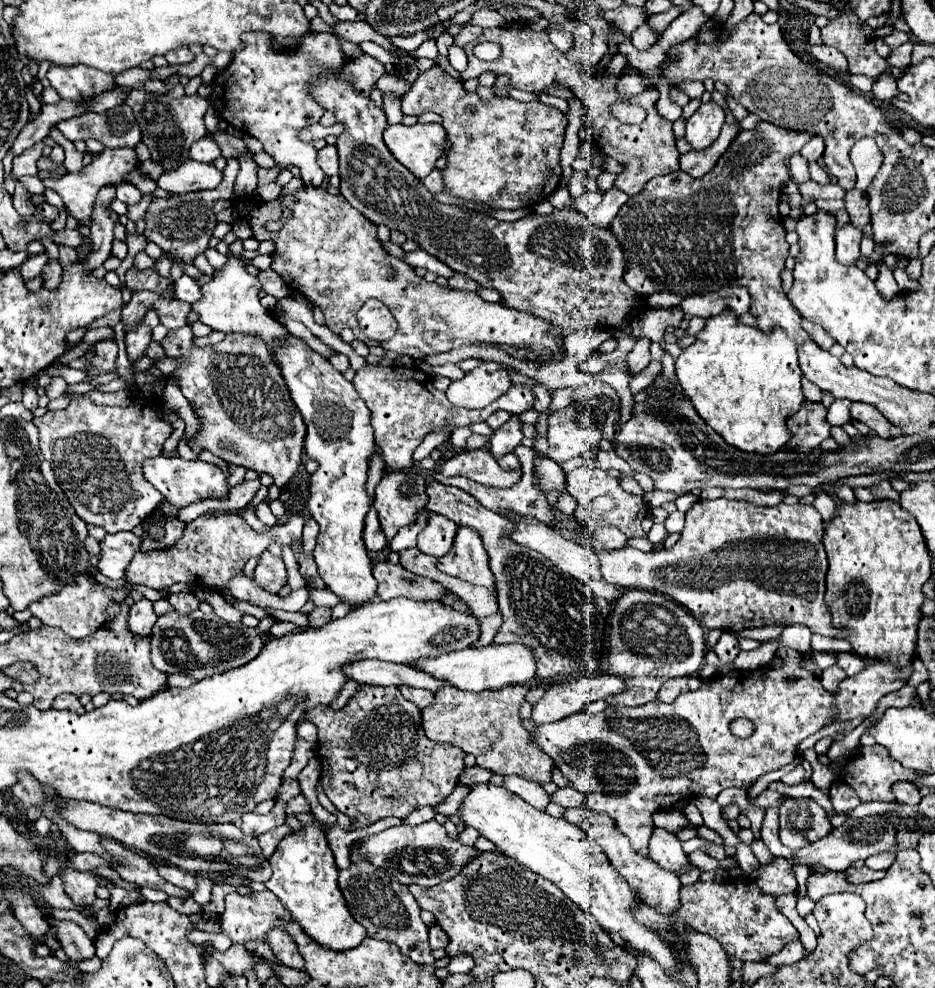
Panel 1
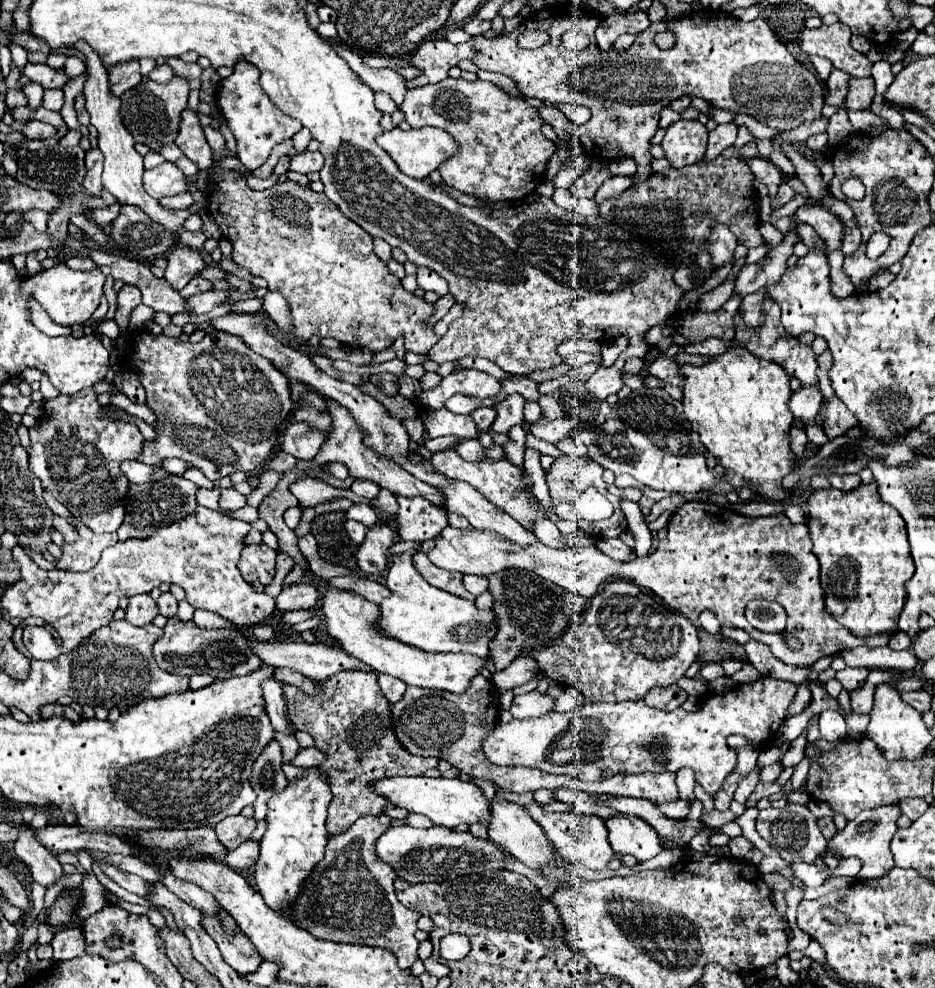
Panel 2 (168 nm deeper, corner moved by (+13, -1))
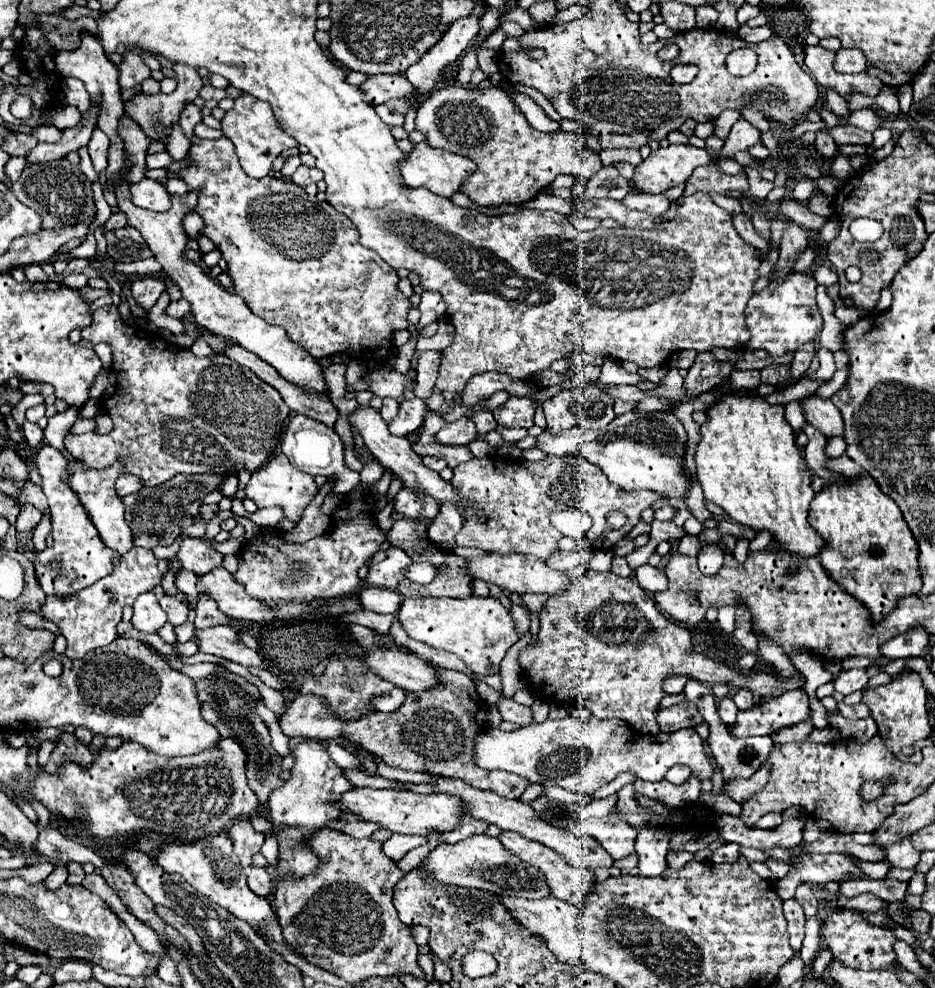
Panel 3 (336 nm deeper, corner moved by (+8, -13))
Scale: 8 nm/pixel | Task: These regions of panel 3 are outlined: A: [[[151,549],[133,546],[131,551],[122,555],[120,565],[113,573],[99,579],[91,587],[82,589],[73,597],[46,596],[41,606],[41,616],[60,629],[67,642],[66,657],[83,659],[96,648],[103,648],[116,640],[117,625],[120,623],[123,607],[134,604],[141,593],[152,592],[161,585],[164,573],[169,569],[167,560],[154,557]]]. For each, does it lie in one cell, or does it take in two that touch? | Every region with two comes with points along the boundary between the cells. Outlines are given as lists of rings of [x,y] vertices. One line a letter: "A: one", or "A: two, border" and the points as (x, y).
A: one

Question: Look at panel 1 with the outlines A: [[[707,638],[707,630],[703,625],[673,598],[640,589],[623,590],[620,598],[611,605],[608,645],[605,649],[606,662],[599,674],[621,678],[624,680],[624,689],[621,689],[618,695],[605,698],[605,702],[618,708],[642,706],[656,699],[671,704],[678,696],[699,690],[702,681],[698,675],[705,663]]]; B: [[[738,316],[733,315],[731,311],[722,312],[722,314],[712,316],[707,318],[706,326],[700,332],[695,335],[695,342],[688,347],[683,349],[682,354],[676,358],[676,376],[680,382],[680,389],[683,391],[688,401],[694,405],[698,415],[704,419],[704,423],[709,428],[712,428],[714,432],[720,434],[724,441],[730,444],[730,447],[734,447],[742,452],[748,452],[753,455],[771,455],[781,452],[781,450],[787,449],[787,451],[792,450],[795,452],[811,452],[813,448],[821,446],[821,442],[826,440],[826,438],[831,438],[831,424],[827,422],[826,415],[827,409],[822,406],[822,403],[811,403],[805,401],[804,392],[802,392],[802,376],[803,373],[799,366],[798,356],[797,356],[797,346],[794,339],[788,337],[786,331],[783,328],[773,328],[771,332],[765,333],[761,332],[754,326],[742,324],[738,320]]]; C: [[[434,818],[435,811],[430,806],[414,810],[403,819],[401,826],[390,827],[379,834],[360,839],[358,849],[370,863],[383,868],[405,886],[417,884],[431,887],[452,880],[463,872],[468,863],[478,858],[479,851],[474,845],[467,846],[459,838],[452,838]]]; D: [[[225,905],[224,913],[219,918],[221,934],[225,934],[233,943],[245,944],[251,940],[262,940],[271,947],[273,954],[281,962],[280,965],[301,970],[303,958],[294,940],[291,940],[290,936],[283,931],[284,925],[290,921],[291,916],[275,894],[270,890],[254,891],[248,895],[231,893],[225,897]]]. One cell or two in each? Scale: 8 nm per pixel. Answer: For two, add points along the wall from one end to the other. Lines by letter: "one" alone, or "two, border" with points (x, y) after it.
A: two, border (697, 676), (687, 675), (668, 679), (657, 691), (657, 698)
B: two, border (805, 401), (786, 421), (786, 427), (791, 434), (786, 448)
C: two, border (433, 819), (419, 824), (404, 824)
D: one

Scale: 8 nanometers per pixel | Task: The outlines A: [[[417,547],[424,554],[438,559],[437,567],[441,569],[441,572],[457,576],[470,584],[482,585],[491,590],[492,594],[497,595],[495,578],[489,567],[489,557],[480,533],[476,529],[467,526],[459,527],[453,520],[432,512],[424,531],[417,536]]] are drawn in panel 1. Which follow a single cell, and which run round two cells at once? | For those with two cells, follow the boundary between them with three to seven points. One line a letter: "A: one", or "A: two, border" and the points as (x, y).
A: two, border (459, 527), (450, 550), (438, 559)

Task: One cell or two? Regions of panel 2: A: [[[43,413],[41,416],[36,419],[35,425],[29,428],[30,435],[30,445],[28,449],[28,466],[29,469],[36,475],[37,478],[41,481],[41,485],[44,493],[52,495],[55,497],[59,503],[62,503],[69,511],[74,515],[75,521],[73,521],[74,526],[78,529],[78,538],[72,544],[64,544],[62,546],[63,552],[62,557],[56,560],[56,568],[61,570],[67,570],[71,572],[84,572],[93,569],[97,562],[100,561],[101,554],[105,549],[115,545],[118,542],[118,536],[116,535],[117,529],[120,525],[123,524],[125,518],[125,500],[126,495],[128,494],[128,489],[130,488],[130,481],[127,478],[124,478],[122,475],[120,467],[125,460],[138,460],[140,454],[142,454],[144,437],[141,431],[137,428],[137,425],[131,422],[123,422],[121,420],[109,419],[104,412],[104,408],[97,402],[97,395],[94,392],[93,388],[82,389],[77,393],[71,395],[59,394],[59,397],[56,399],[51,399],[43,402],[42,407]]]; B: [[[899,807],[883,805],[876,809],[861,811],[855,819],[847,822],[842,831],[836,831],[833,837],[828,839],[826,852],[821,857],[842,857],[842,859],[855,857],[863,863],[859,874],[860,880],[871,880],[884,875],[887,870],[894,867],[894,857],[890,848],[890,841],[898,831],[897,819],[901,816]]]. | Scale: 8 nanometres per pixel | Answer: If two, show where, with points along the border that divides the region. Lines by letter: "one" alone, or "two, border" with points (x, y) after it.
A: two, border (75, 520), (80, 520), (94, 533), (115, 534)
B: one

